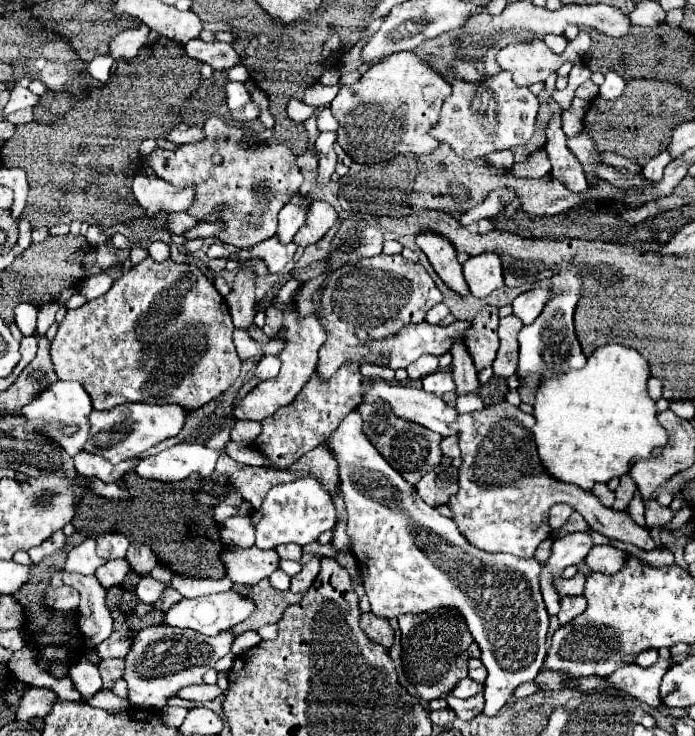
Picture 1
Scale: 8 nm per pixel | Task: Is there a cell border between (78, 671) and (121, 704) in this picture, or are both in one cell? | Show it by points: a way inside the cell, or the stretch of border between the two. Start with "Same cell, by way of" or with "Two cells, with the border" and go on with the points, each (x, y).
Two cells, with the border (87, 702), (89, 699), (91, 699), (91, 697), (94, 697), (99, 691), (102, 691), (104, 688)

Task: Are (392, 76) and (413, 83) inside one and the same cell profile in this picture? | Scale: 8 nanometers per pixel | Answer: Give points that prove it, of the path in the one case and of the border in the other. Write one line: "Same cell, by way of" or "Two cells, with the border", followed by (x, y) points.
Same cell, by way of (402, 83)

